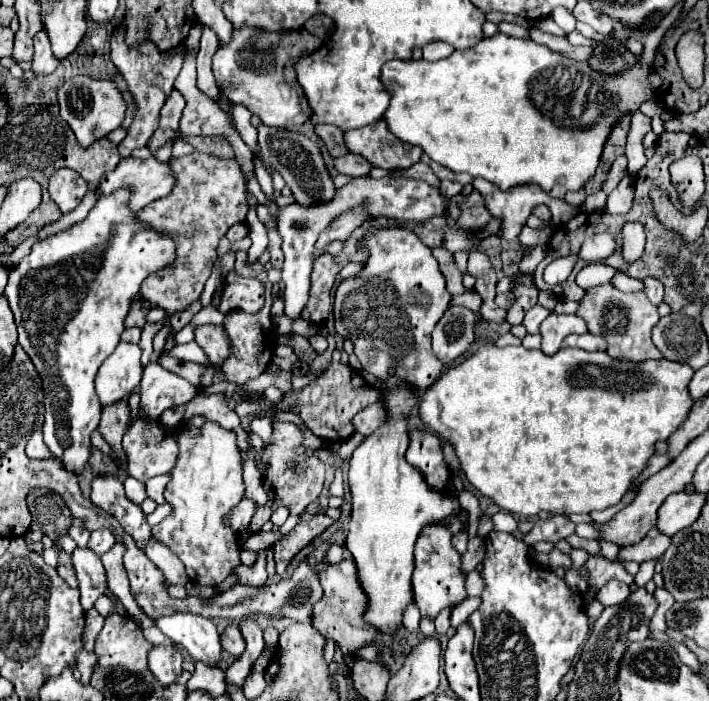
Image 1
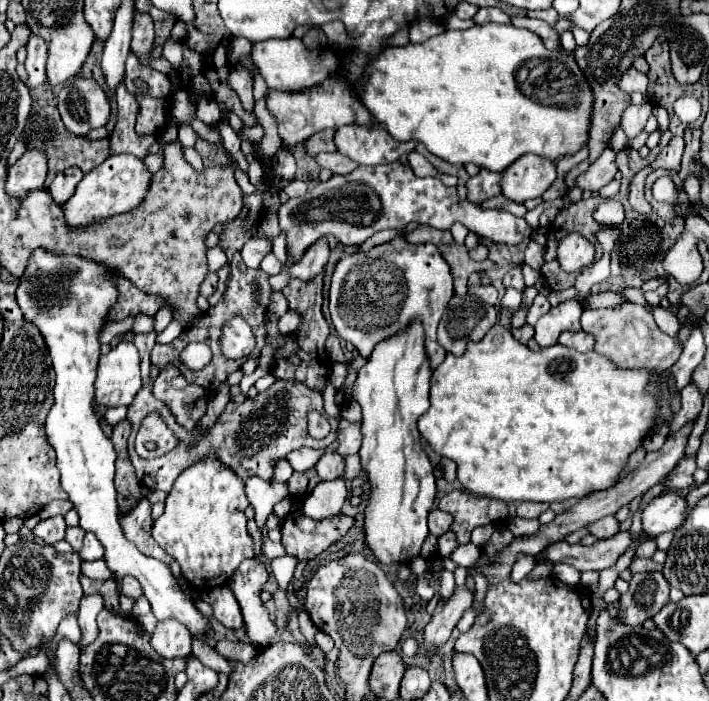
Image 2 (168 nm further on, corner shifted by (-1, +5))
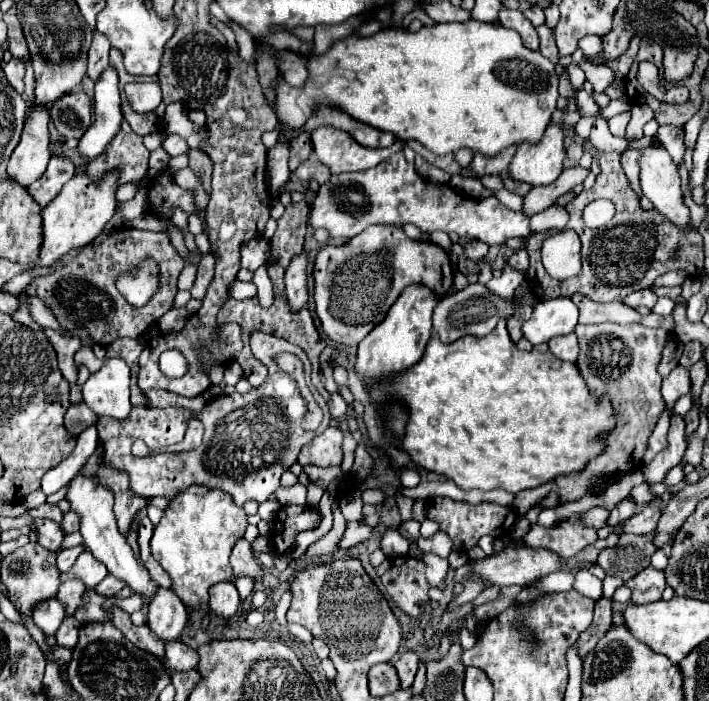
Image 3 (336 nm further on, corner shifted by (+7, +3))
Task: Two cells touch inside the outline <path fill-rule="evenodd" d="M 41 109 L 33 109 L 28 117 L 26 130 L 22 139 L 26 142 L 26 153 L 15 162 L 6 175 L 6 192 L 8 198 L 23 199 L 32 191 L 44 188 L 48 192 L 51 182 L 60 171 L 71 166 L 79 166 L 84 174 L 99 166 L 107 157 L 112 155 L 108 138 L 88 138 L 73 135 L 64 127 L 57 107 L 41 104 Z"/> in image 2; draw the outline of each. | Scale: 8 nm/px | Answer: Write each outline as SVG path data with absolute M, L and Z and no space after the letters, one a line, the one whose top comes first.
M41 104L41 109L33 109L28 117L26 130L22 133L22 139L26 142L26 150L43 150L46 155L48 173L44 182L44 190L48 192L51 182L60 171L71 166L79 166L84 174L90 173L92 169L99 166L107 157L112 155L110 141L108 138L88 138L73 135L64 127L57 107Z
M26 150L6 175L8 198L23 199L32 191L44 188L48 173L46 155L43 150Z

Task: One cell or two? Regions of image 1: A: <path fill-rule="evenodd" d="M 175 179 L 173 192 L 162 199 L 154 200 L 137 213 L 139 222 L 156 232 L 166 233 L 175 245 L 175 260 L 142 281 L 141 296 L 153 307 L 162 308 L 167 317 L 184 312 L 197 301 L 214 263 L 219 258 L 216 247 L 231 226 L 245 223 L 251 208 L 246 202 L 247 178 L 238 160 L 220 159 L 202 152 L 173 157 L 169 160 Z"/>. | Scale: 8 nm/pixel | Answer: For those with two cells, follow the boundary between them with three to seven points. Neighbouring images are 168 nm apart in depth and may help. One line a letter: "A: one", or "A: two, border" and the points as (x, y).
A: one

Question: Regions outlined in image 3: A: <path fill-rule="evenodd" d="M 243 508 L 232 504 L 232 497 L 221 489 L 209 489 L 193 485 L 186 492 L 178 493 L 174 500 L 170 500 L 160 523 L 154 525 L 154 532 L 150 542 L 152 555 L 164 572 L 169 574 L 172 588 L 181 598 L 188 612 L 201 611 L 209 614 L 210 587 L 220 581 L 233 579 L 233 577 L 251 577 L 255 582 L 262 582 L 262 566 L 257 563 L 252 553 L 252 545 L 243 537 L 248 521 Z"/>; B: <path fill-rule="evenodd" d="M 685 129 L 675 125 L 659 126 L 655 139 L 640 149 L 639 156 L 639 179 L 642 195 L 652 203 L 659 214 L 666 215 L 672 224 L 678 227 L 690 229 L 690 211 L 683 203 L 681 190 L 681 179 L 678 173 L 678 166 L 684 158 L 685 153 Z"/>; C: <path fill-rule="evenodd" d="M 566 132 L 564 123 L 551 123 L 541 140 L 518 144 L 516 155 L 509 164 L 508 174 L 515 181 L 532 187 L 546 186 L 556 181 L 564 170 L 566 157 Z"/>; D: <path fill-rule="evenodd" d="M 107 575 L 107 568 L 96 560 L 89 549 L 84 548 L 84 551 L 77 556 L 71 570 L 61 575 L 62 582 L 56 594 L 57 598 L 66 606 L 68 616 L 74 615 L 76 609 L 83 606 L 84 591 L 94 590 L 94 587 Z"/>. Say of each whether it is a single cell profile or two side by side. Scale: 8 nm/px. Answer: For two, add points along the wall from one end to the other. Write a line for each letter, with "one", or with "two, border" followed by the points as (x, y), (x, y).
A: two, border (242, 536), (234, 543), (229, 556), (229, 563), (234, 576)
B: two, border (655, 138), (667, 150), (672, 161), (677, 166)
C: one
D: two, border (62, 582), (75, 576), (83, 582), (86, 589)

